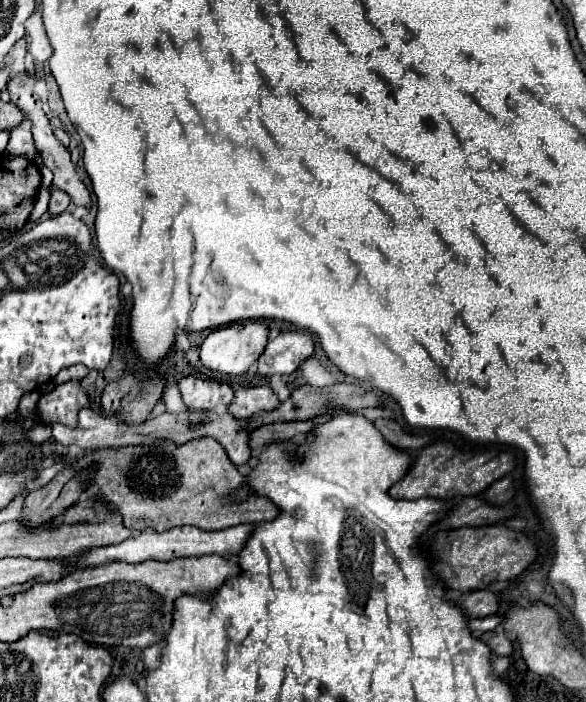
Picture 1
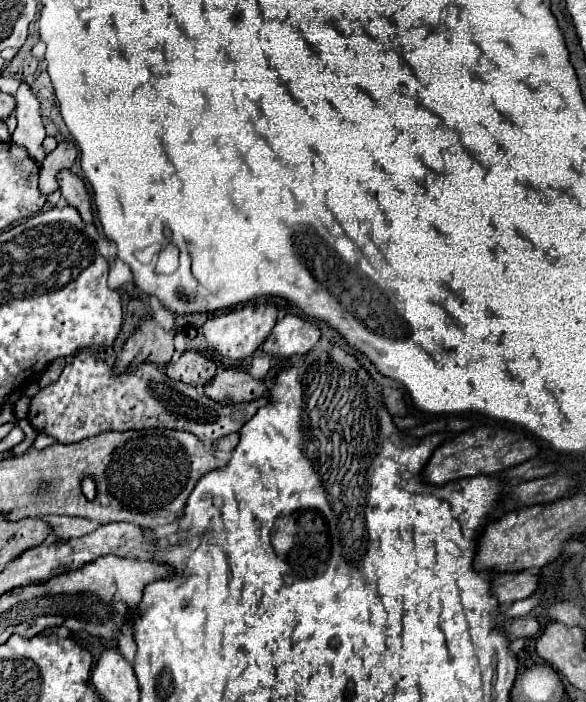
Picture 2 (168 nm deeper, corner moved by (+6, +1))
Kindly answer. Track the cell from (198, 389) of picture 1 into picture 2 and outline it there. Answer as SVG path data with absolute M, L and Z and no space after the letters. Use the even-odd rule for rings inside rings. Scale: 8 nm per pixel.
M184 352L176 364L166 368L168 378L172 380L180 380L184 384L192 384L192 386L200 386L204 388L208 382L212 382L212 378L216 376L217 366L212 362L208 362L206 358L202 358L198 352Z

